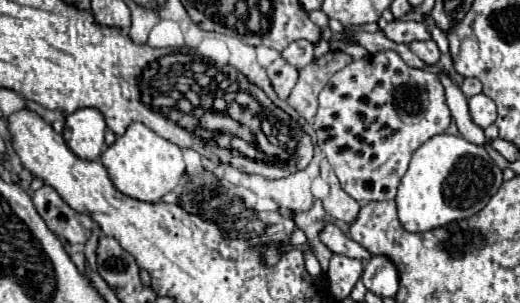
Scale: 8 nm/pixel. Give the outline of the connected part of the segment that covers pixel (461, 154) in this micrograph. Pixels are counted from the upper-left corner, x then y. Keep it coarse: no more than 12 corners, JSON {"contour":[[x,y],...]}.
{"contour":[[435,135],[397,189],[407,231],[481,211],[503,183],[491,155]]}

